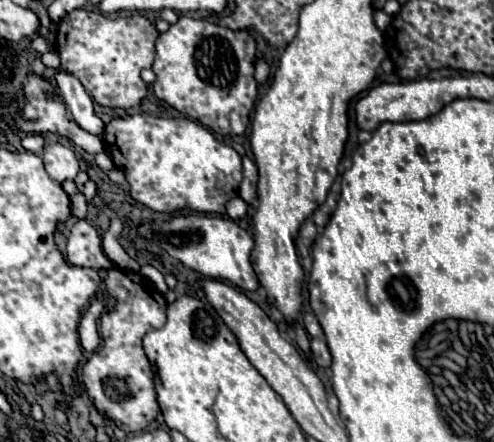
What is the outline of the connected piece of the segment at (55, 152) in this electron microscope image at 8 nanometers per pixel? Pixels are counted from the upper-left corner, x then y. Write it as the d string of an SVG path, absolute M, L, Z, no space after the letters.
M60 143L44 145L42 161L44 161L46 173L58 183L62 183L66 179L74 179L78 175L78 171L80 171L74 151L60 145Z

